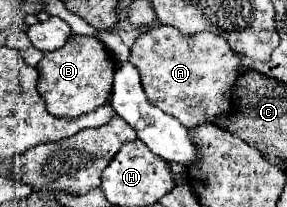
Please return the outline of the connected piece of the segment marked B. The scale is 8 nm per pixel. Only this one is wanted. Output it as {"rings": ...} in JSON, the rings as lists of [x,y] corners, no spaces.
{"rings":[[[73,34],[63,48],[43,54],[41,62],[37,64],[37,88],[51,114],[55,114],[57,118],[77,118],[109,102],[113,86],[113,68],[115,62],[97,38]]]}

